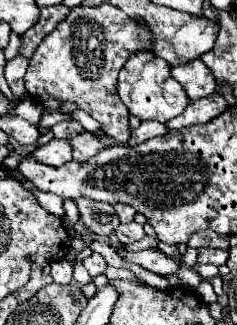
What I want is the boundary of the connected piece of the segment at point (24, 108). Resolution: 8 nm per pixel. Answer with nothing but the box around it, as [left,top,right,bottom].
[16,97,44,125]

